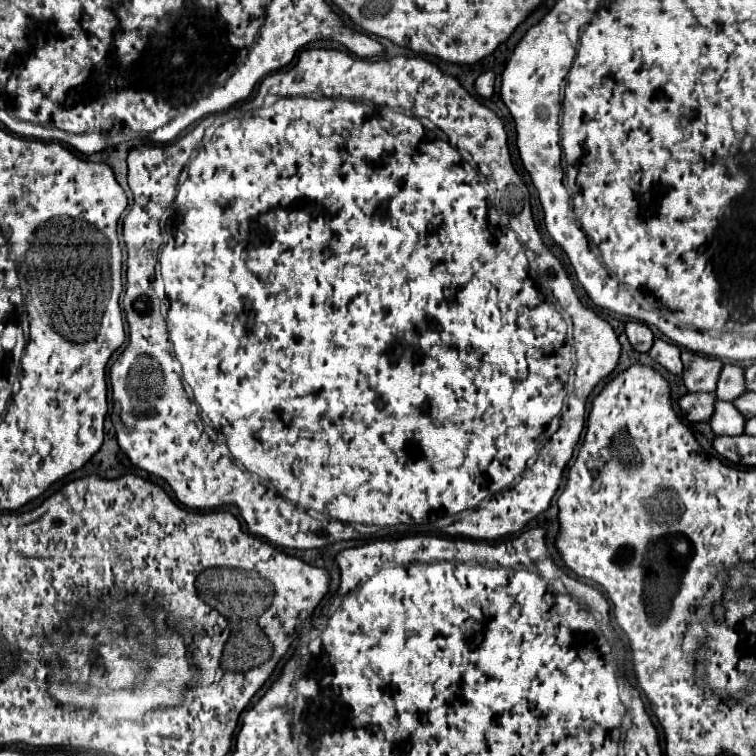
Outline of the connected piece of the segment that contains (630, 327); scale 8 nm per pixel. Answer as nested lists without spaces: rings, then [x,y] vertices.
[[[635,321],[625,323],[625,335],[627,335],[629,343],[641,353],[647,353],[651,349],[651,345],[653,345],[653,333],[643,323],[635,323]]]

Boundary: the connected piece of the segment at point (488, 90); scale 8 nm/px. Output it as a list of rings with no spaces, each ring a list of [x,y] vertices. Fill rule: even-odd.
[[[493,71],[481,73],[481,75],[477,77],[477,81],[475,81],[475,89],[477,89],[477,93],[479,93],[481,97],[489,99],[489,97],[493,95],[493,91],[495,91],[495,73],[493,73]]]

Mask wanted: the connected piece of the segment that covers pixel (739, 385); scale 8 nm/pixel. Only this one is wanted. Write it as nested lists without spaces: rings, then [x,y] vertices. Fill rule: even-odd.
[[[723,365],[719,381],[717,381],[717,399],[721,401],[733,401],[737,395],[745,393],[745,379],[743,379],[743,369],[739,365]]]

